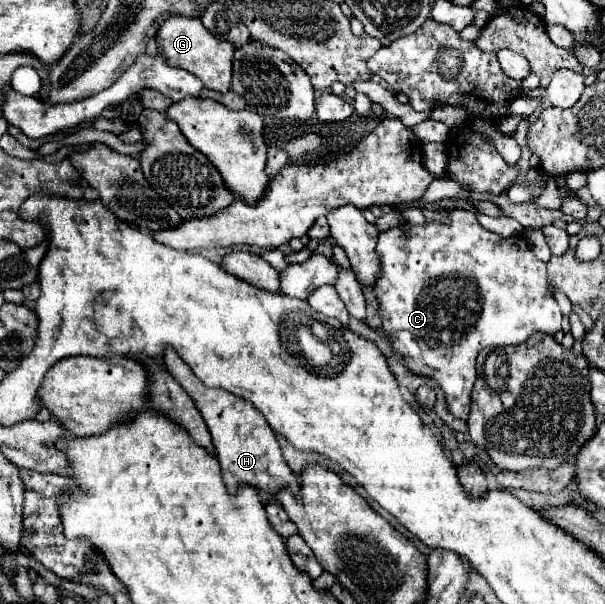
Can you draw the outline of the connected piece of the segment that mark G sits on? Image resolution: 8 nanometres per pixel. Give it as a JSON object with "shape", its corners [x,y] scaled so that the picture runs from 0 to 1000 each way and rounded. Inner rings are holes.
{"shape":[[[283,26],[263,40],[263,50],[256,56],[256,70],[263,76],[263,89],[273,96],[279,109],[302,113],[316,123],[322,123],[339,146],[375,152],[382,142],[382,103],[388,76],[379,70],[362,70],[336,40],[329,30],[309,30],[309,26]]]}

